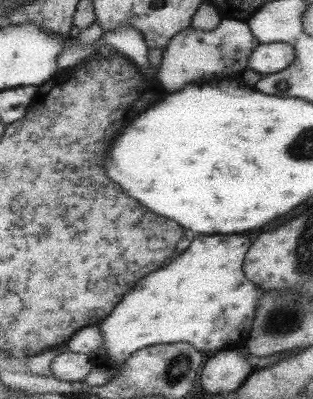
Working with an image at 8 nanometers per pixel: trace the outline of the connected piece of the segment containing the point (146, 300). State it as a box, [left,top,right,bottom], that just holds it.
[98,235,260,367]

